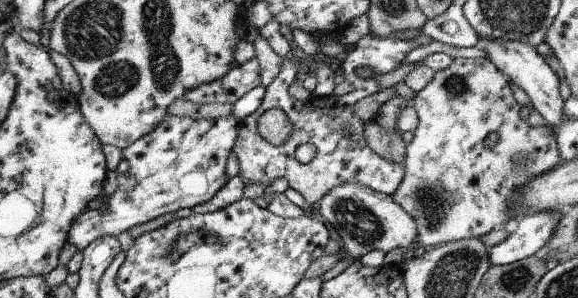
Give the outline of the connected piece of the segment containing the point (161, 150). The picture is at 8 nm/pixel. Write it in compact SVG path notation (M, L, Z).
M166 114L161 119L161 123L157 123L151 131L129 143L125 149L121 149L120 161L115 169L117 188L108 196L107 209L87 210L77 215L69 225L65 241L77 251L82 251L97 237L103 237L103 235L117 237L121 231L127 231L135 225L141 225L166 213L173 213L182 207L191 208L209 201L228 181L225 175L225 161L235 143L238 126L239 123L236 122L234 115L223 117L223 119L194 120L187 116L175 117Z

